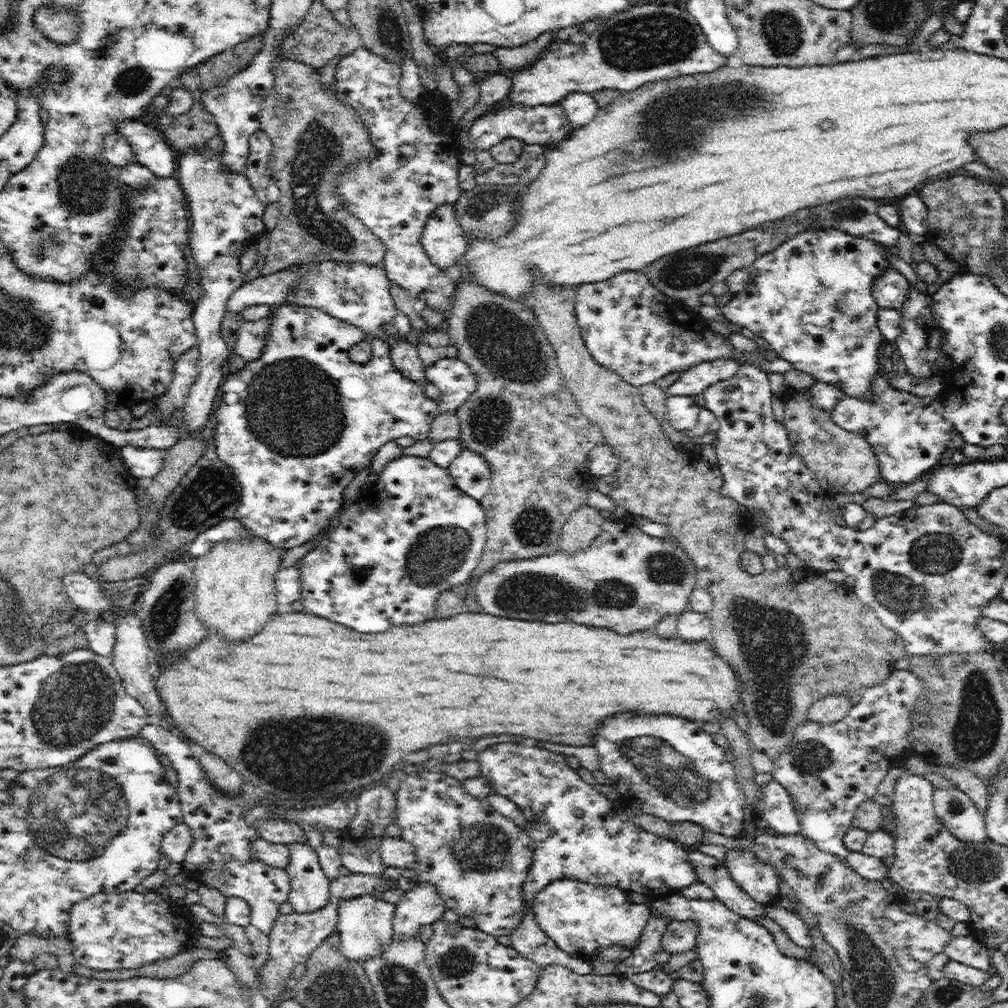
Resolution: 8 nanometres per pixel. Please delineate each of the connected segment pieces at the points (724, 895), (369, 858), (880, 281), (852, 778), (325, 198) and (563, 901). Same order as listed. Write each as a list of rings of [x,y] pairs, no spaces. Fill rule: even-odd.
[[[692,847],[690,863],[696,870],[698,882],[710,887],[715,898],[720,900],[731,912],[738,914],[741,918],[753,920],[755,923],[756,920],[767,917],[766,908],[755,902],[752,897],[748,896],[748,893],[743,892],[733,882],[723,861],[716,860]]]
[[[378,784],[370,790],[363,788],[356,793],[357,811],[356,816],[350,821],[346,832],[353,838],[352,843],[340,852],[341,862],[346,869],[355,874],[382,875],[385,870],[384,862],[380,857],[380,844],[386,838],[386,827],[396,823],[396,795],[388,790],[384,784]]]
[[[891,266],[884,268],[880,276],[872,282],[872,295],[879,308],[890,308],[900,311],[908,296],[909,281]]]
[[[894,669],[890,676],[876,686],[864,687],[858,704],[854,704],[848,714],[834,724],[820,724],[807,720],[796,726],[792,743],[784,748],[780,756],[773,760],[772,776],[774,781],[786,788],[792,797],[792,804],[800,821],[799,833],[814,842],[814,845],[826,853],[844,859],[848,867],[854,869],[863,878],[881,881],[888,878],[889,869],[882,859],[864,855],[861,852],[850,852],[844,847],[844,836],[852,825],[856,808],[866,799],[872,799],[876,794],[880,782],[892,766],[903,766],[910,756],[916,756],[911,736],[911,722],[915,719],[915,712],[926,713],[923,708],[925,696],[924,681],[908,670]]]
[[[282,58],[280,62],[275,66],[274,69],[274,86],[268,91],[264,102],[262,103],[260,112],[259,112],[259,121],[261,129],[271,138],[273,142],[273,151],[272,151],[272,167],[273,175],[276,177],[277,185],[280,191],[280,220],[276,227],[269,231],[269,252],[266,254],[266,263],[263,266],[261,275],[269,275],[278,270],[284,268],[294,267],[302,263],[309,263],[312,261],[329,261],[329,260],[338,260],[342,262],[364,262],[366,264],[371,264],[372,266],[380,267],[383,264],[383,258],[385,257],[386,247],[385,244],[374,234],[374,231],[366,227],[364,223],[356,215],[352,215],[348,209],[344,209],[342,201],[340,201],[340,196],[334,191],[334,178],[338,176],[338,172],[342,172],[342,168],[345,168],[347,165],[354,165],[359,161],[370,161],[373,160],[376,156],[376,147],[370,143],[370,135],[368,135],[368,127],[364,127],[364,121],[362,118],[358,117],[358,113],[354,111],[354,108],[350,106],[345,106],[344,101],[336,97],[336,93],[332,86],[326,87],[323,86],[319,79],[318,73],[315,69],[309,64],[301,63],[296,60],[288,60]]]
[[[576,879],[556,880],[536,895],[533,904],[534,917],[539,927],[556,943],[558,948],[570,956],[587,960],[598,950],[609,946],[634,948],[637,946],[642,928],[651,918],[651,908],[647,904],[633,904],[628,899],[628,892],[620,888],[594,886]]]

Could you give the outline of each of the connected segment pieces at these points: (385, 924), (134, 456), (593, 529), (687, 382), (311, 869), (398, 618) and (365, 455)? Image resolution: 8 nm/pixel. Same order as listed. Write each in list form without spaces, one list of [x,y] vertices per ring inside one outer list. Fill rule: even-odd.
[[[371,894],[352,897],[349,900],[340,900],[338,910],[339,947],[346,958],[363,964],[366,960],[378,958],[386,948],[390,948],[394,934],[393,919],[396,906],[390,904],[388,900],[380,900],[380,896]]]
[[[122,446],[118,448],[124,466],[136,479],[153,479],[161,471],[165,452],[166,449],[140,448],[139,446]]]
[[[588,504],[572,512],[564,523],[559,538],[559,550],[564,554],[574,554],[584,550],[600,536],[606,518],[600,511]]]
[[[714,360],[706,361],[682,371],[677,382],[667,390],[667,397],[670,396],[696,396],[704,393],[717,381],[733,378],[740,369],[740,362],[737,360]]]
[[[290,844],[290,862],[286,868],[292,890],[288,894],[294,912],[306,914],[324,908],[330,900],[330,882],[322,871],[317,850],[309,844]]]
[[[402,455],[384,466],[374,484],[362,488],[358,500],[339,516],[339,526],[296,564],[301,572],[303,610],[362,634],[432,620],[440,593],[472,578],[486,541],[485,510],[478,500],[460,491],[448,469],[428,457]]]
[[[282,304],[282,308],[274,310],[272,313],[271,327],[269,328],[266,344],[263,351],[260,353],[260,358],[248,362],[242,370],[237,370],[229,374],[224,382],[224,386],[219,389],[220,395],[216,399],[215,411],[218,419],[216,426],[215,446],[218,458],[226,463],[234,473],[234,476],[239,480],[242,488],[241,504],[237,510],[237,518],[247,528],[251,529],[253,536],[258,536],[263,540],[267,540],[272,545],[284,551],[292,549],[294,546],[300,546],[308,540],[322,533],[324,527],[330,522],[330,518],[338,512],[338,508],[343,504],[342,493],[346,486],[352,482],[352,478],[363,468],[370,467],[374,454],[390,440],[396,438],[412,437],[415,441],[424,440],[429,437],[431,423],[439,414],[445,412],[454,412],[459,406],[466,403],[466,400],[476,391],[477,380],[473,371],[465,364],[464,361],[458,358],[447,358],[441,356],[441,359],[433,365],[426,368],[426,380],[424,383],[416,383],[416,380],[410,380],[404,377],[404,374],[398,372],[394,367],[390,355],[390,346],[377,336],[367,336],[362,329],[356,325],[350,324],[345,320],[340,320],[330,313],[320,310],[319,308],[298,306],[296,304]],[[363,340],[370,341],[372,358],[366,364],[356,364],[350,360],[348,350]],[[424,384],[434,384],[440,391],[438,394],[442,396],[440,402],[430,400],[425,393]]]

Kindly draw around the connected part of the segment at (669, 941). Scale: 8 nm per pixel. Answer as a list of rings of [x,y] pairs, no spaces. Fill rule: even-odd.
[[[694,921],[669,922],[661,938],[662,949],[670,954],[680,954],[697,946],[699,928]]]

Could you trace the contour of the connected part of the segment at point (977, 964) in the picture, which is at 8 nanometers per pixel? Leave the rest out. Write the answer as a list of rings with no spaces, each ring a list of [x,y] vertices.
[[[951,936],[943,950],[945,959],[952,959],[974,968],[991,971],[988,947],[974,936]]]

